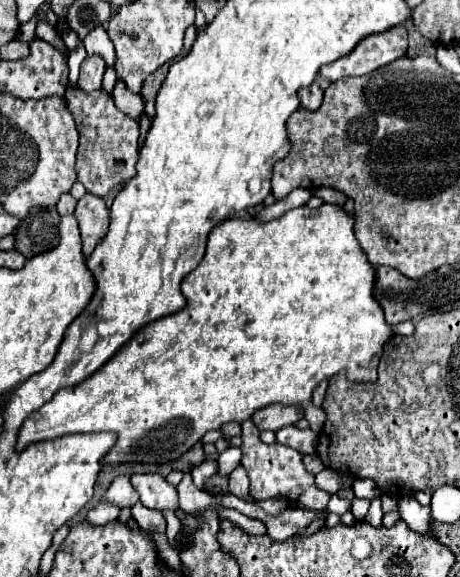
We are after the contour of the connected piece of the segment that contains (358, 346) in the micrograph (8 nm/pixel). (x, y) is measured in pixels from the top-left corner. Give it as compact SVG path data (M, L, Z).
M324 203L324 205L316 207L316 209L310 209L308 205L302 205L298 209L292 209L290 213L284 213L278 219L264 221L264 223L260 223L256 219L252 219L252 221L226 219L226 221L218 223L210 231L210 239L208 239L202 263L192 273L188 273L186 279L184 279L184 297L188 297L186 309L182 309L182 311L178 311L174 315L168 315L164 319L152 321L142 331L138 331L138 335L134 335L132 341L128 341L106 365L102 365L102 369L94 377L88 377L86 381L82 381L82 385L58 391L46 405L42 405L38 411L34 411L24 421L24 425L20 429L20 435L18 435L18 449L24 449L30 443L60 437L60 435L66 435L66 433L116 431L118 441L112 447L112 451L106 455L104 465L106 463L170 463L170 461L178 459L180 455L184 455L194 443L198 443L206 431L220 429L224 423L230 423L230 421L242 423L242 421L250 419L254 411L264 409L264 407L274 405L274 403L300 407L304 411L304 417L310 423L310 429L319 433L322 430L326 416L321 415L321 411L323 414L322 409L312 405L314 387L320 381L330 379L332 375L336 375L340 371L346 371L346 377L352 383L366 383L366 381L372 383L372 381L376 381L376 367L378 367L378 361L380 361L380 357L384 353L384 345L394 335L392 327L384 319L382 305L374 297L376 267L368 261L368 255L362 249L362 245L360 245L360 241L358 241L358 237L354 233L354 221L356 221L356 213L348 213L342 205Z

